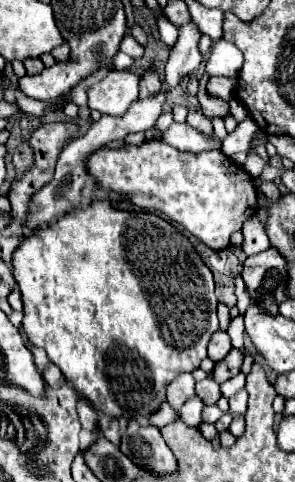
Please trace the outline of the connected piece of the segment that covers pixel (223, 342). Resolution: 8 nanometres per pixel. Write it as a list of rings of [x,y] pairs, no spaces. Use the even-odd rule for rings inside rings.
[[[218,330],[218,332],[214,332],[212,338],[210,338],[208,356],[210,356],[214,362],[218,362],[218,360],[222,360],[222,358],[230,352],[230,348],[232,348],[230,336],[228,336],[224,330]]]

